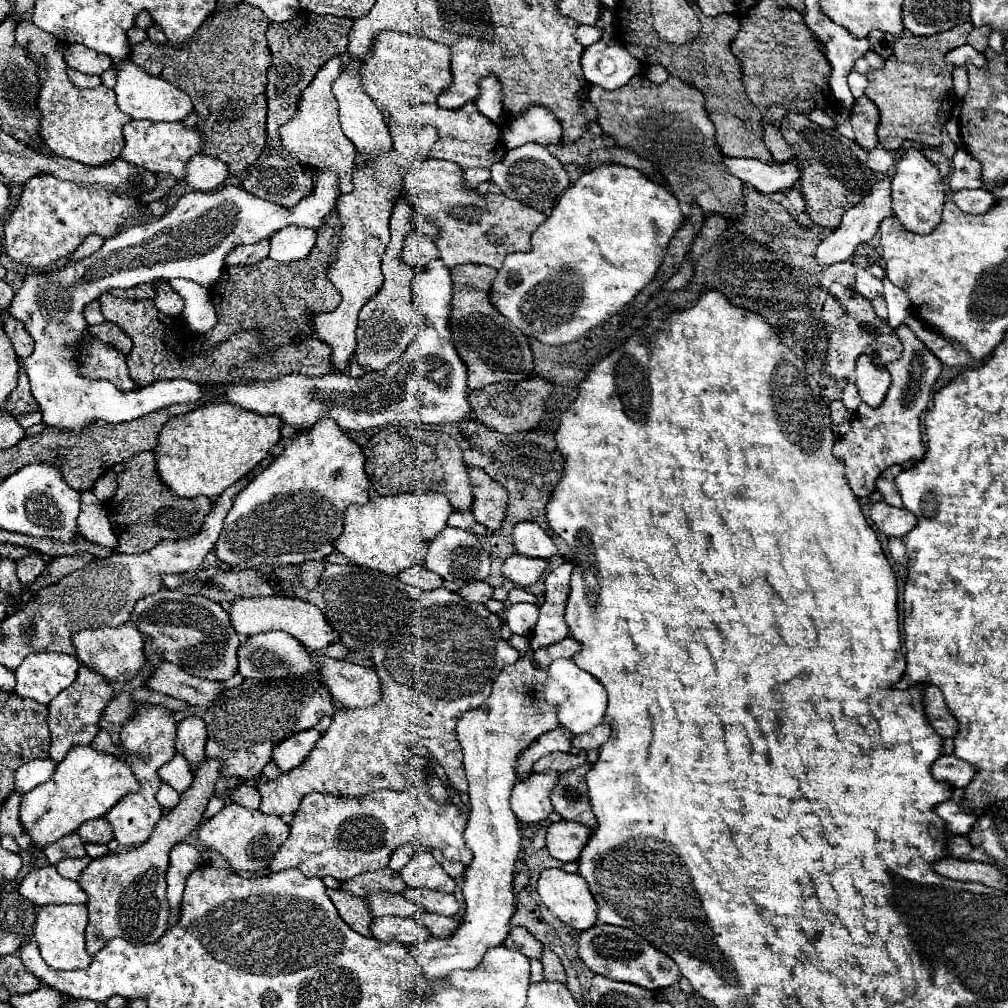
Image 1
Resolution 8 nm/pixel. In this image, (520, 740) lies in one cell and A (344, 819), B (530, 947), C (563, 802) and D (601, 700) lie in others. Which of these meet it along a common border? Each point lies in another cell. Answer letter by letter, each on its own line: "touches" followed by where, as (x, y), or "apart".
A: touches (465, 842)
B: touches (506, 936)
C: apart
D: touches (547, 700)

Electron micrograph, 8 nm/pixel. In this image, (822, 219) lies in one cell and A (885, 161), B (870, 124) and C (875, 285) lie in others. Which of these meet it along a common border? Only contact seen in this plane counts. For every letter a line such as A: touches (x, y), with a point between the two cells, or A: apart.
A: touches (869, 166)
B: touches (860, 146)
C: apart

